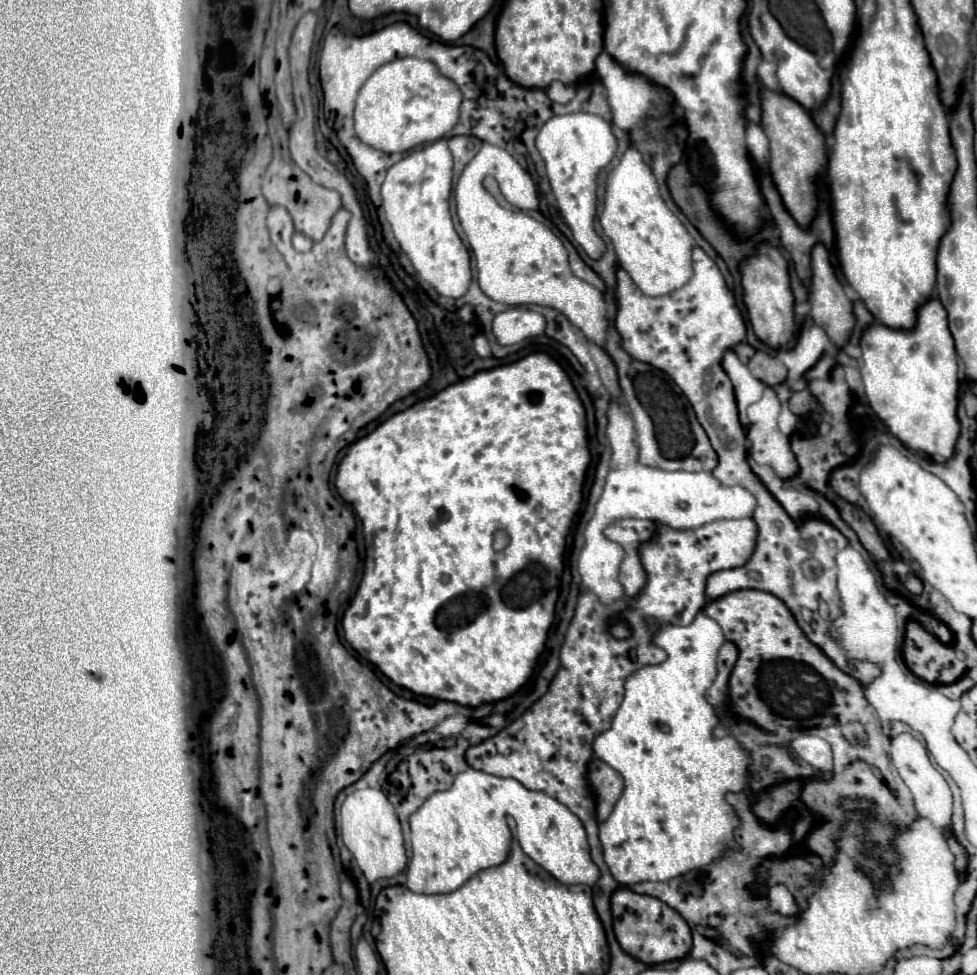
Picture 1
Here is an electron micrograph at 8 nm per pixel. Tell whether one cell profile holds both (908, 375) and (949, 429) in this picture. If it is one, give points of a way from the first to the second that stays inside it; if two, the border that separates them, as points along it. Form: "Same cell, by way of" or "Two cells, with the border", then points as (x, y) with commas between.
Same cell, by way of (925, 412)

